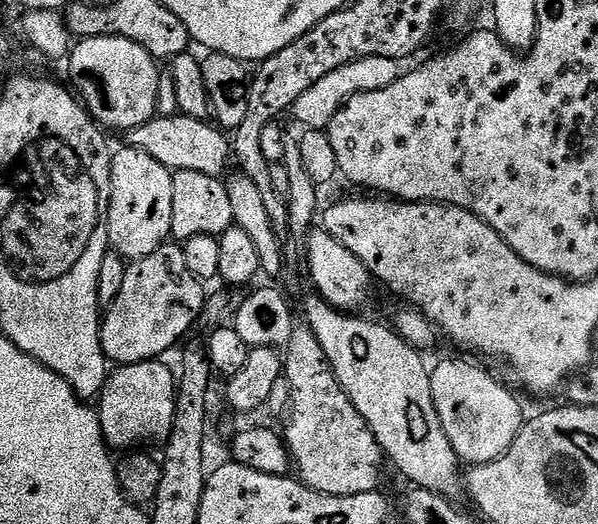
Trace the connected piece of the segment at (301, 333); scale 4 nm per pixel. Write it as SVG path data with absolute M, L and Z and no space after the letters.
M304 323L293 326L284 347L284 380L290 389L284 442L289 460L298 468L297 480L315 493L372 493L382 481L384 454L366 420L324 364L320 343Z

